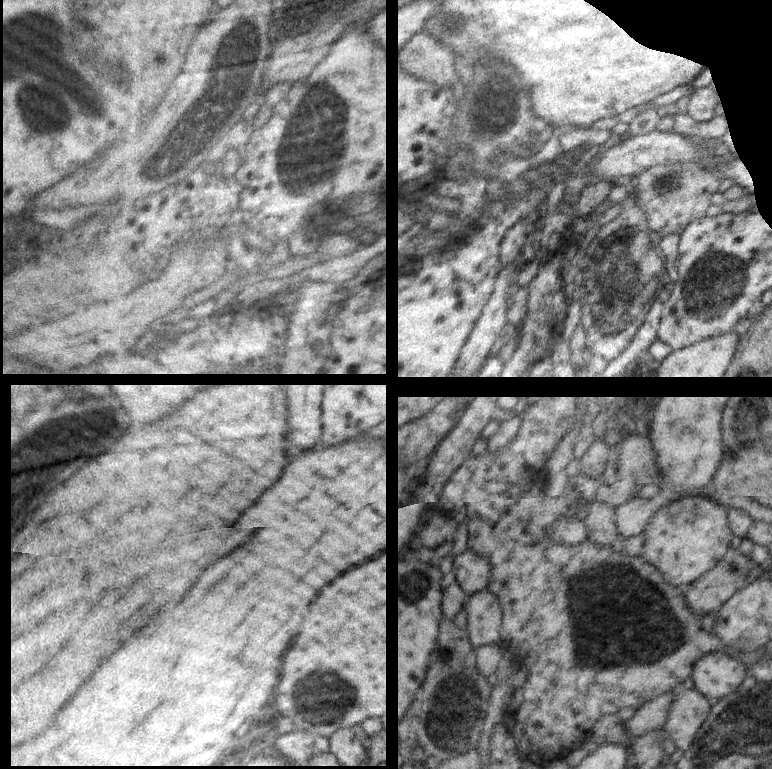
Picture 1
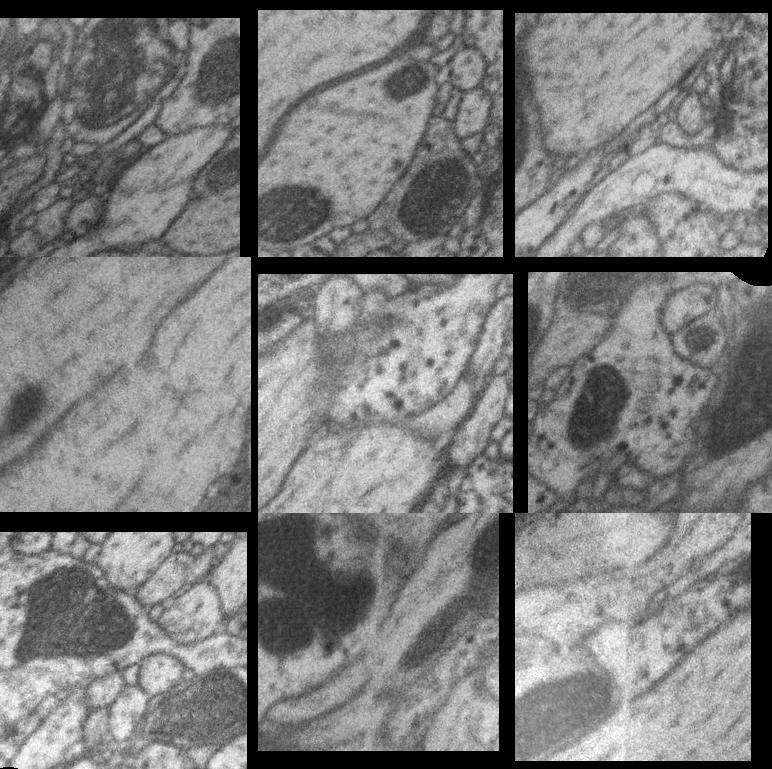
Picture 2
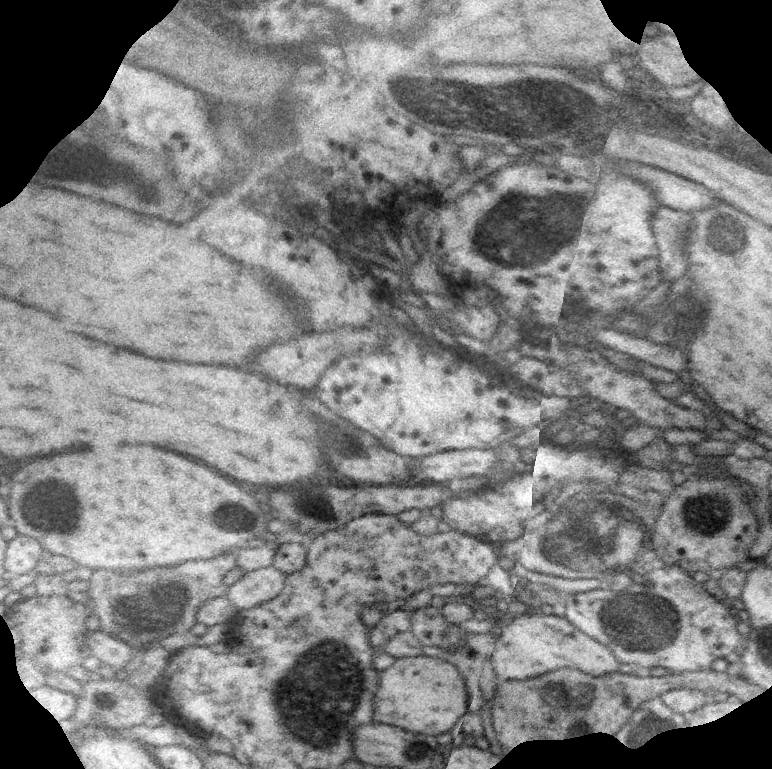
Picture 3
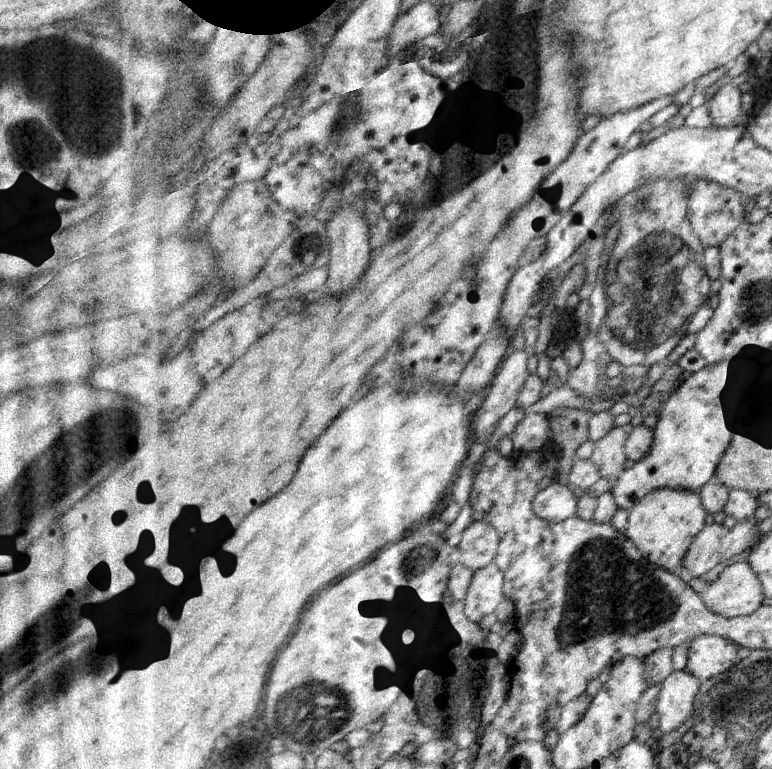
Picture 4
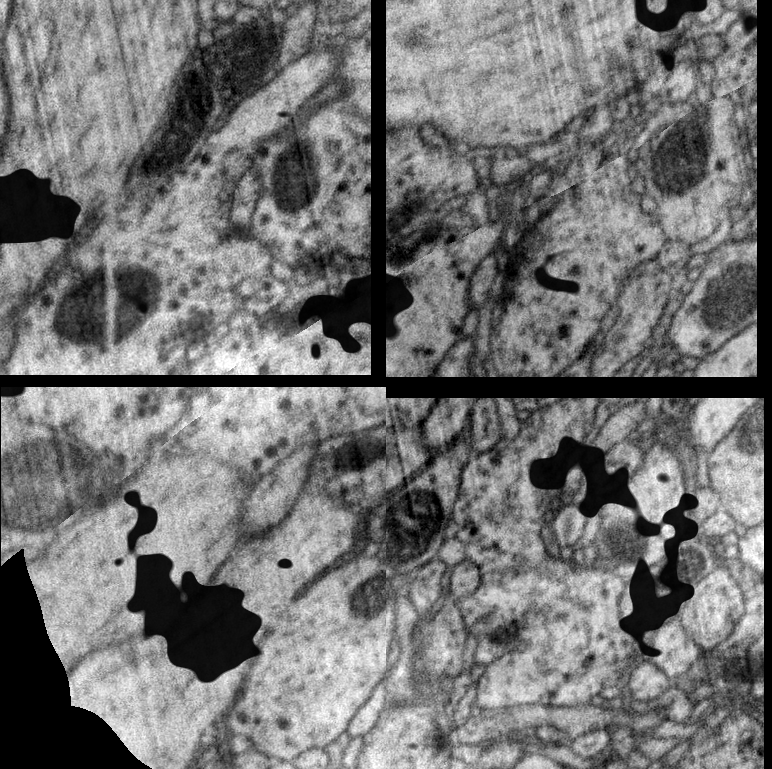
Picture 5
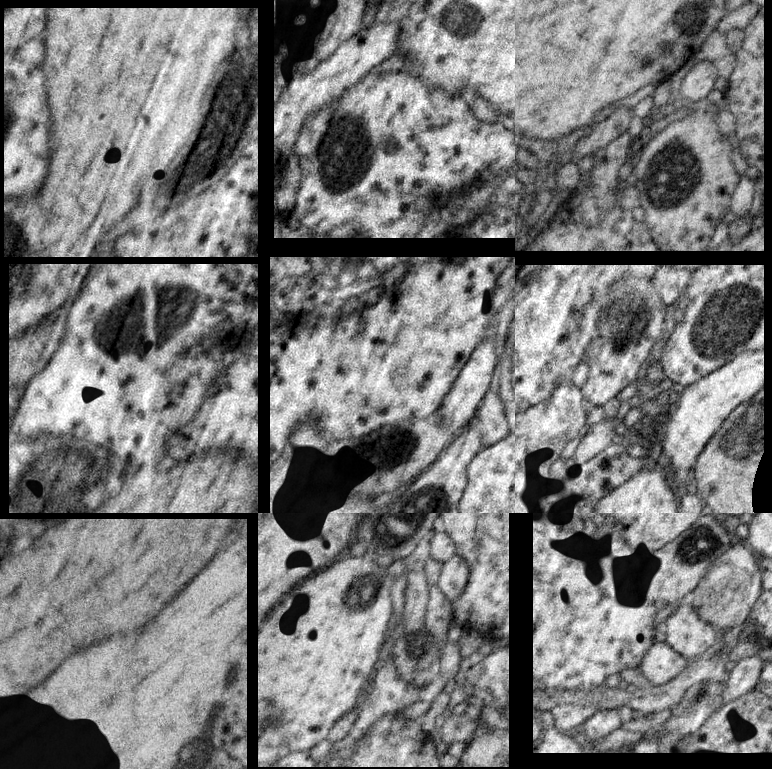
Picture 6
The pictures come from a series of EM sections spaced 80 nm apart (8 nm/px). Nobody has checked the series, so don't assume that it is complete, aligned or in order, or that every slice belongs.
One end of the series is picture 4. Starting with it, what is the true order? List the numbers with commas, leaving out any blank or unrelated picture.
4, 2, 1, 3, 6, 5

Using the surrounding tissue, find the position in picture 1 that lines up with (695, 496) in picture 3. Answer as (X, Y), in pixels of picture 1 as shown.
(644, 181)

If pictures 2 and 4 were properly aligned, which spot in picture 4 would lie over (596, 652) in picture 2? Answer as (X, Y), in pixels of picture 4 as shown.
(124, 391)

